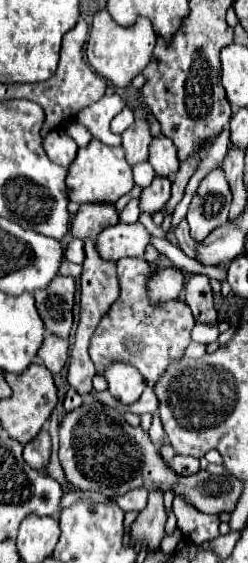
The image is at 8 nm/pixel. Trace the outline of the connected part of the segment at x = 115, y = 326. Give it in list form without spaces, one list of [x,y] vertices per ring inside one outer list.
[[[122,258],[116,262],[116,270],[120,282],[120,298],[98,324],[88,346],[88,354],[98,372],[102,372],[104,366],[108,366],[112,360],[122,360],[134,364],[152,384],[160,378],[160,374],[164,374],[170,358],[184,356],[190,344],[190,332],[194,328],[192,310],[180,298],[164,302],[164,306],[148,304],[148,286],[144,286],[144,282],[148,282],[154,272],[144,258]]]

